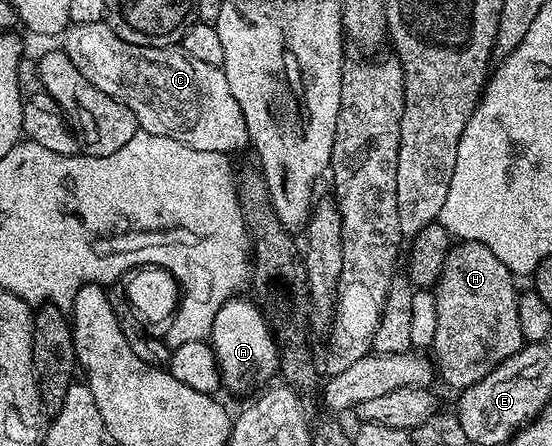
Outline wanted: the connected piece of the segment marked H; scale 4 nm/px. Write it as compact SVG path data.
M458 241L451 246L446 264L442 270L442 277L436 284L433 292L436 301L436 335L432 346L432 359L436 364L436 375L443 379L450 387L455 387L455 392L462 392L464 388L476 385L496 365L508 361L516 352L524 346L524 340L520 333L520 313L518 312L519 288L514 288L516 277L488 249L479 243L467 243Z

